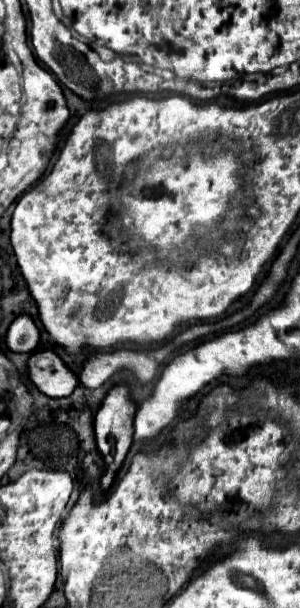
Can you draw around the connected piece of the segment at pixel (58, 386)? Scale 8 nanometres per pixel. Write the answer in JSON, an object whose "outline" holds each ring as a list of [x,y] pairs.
{"outline":[[[51,350],[35,352],[29,356],[27,376],[31,384],[47,398],[65,398],[77,386],[77,376]]]}

